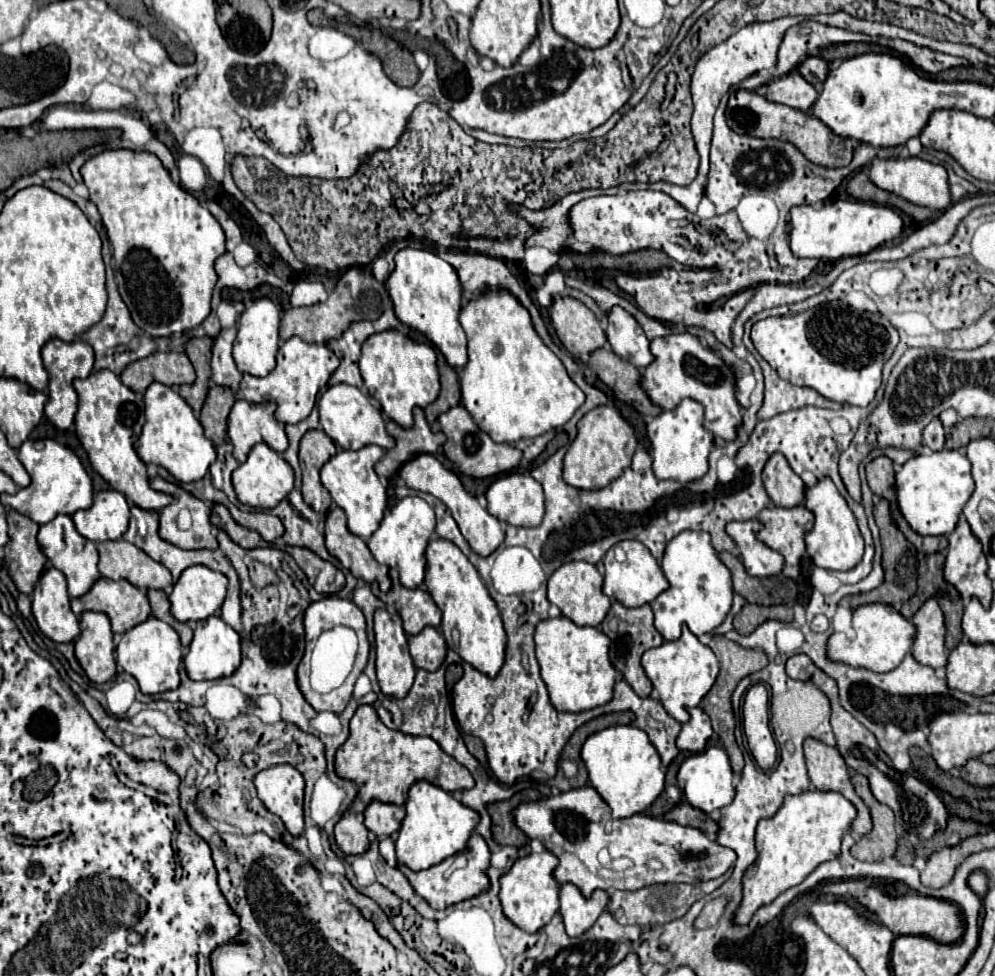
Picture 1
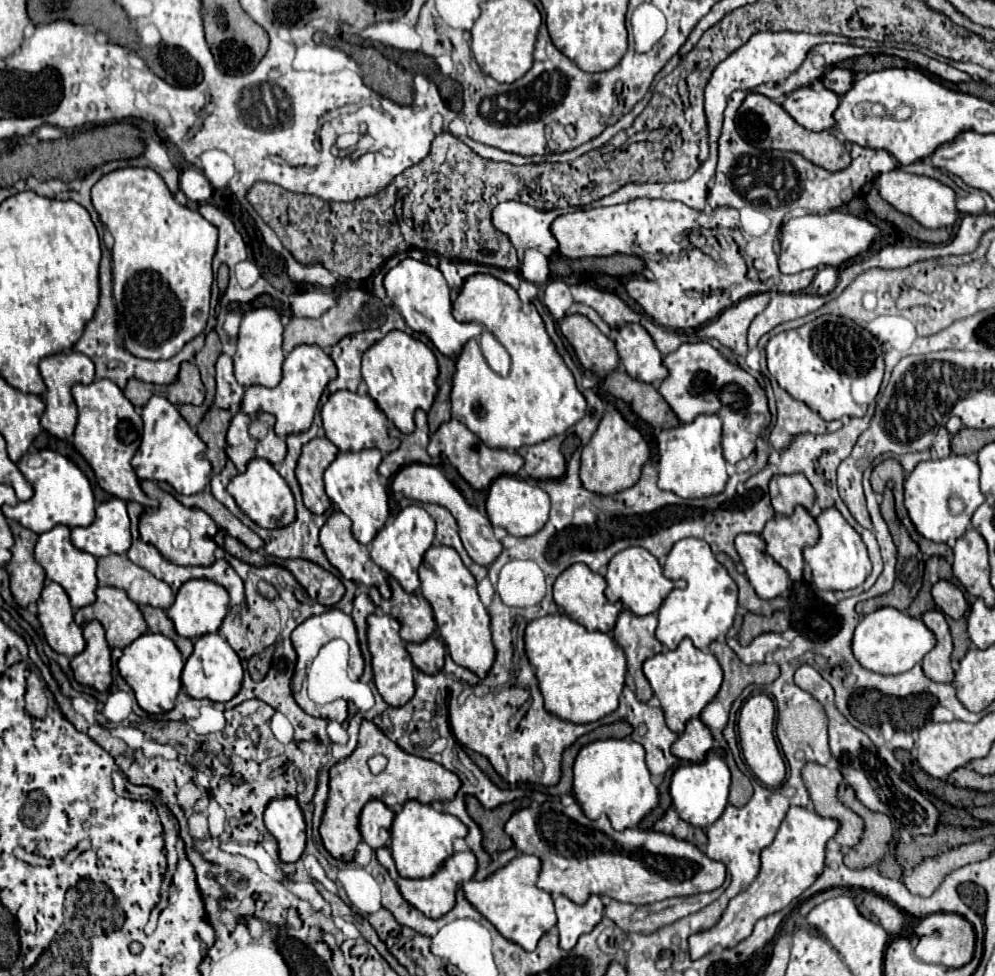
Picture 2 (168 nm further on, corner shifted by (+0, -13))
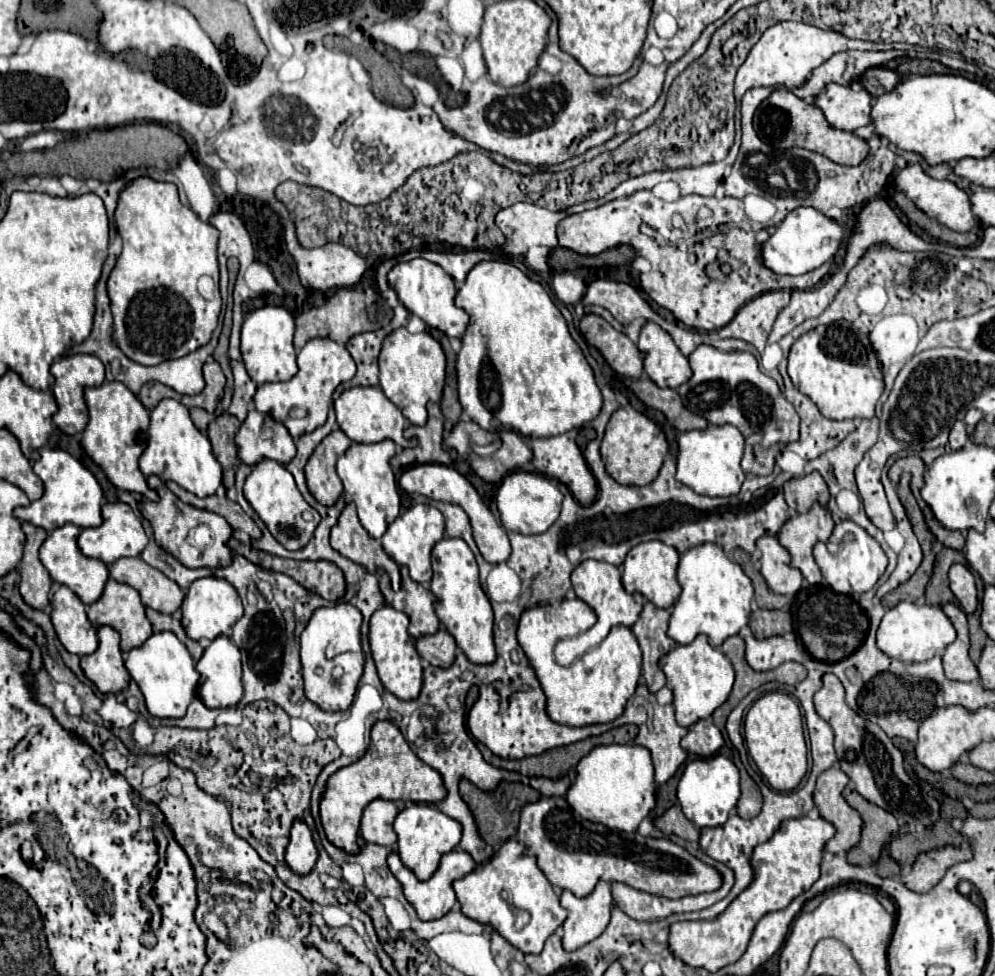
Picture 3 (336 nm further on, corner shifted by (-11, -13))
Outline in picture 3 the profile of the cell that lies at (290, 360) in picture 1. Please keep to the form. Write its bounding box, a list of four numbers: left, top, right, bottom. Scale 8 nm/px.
[254,339,356,439]

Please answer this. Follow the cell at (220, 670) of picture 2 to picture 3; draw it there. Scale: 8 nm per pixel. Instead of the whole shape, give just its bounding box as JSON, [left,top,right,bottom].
[196,635,242,709]

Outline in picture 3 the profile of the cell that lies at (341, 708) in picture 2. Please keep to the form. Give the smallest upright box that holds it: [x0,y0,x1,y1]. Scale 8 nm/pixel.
[300,603,364,711]

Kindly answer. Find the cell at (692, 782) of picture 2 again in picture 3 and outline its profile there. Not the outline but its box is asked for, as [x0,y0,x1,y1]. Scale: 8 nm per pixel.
[678,755,740,827]

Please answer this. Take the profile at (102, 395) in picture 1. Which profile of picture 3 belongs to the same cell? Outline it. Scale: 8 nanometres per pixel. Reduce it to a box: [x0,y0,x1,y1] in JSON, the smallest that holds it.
[82,381,158,501]

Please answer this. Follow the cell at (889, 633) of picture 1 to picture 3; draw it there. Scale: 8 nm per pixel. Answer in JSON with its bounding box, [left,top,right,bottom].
[878,601,956,661]

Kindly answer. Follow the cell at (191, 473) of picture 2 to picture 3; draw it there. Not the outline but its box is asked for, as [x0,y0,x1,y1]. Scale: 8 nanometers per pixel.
[140,399,222,497]

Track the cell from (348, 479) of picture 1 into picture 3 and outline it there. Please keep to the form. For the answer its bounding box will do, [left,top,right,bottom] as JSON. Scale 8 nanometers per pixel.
[336,439,400,539]

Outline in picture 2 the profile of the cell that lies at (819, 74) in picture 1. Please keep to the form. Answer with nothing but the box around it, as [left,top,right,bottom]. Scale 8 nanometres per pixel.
[821,67,853,95]

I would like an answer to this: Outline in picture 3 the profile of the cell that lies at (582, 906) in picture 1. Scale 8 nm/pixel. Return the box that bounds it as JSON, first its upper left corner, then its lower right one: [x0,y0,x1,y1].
[560,881,612,951]

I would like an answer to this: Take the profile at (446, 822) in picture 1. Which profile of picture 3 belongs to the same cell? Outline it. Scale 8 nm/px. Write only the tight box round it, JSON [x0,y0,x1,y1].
[394,803,462,881]

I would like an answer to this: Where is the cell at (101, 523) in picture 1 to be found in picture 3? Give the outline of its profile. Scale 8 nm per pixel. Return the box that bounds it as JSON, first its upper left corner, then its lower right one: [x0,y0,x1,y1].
[78,503,148,565]

